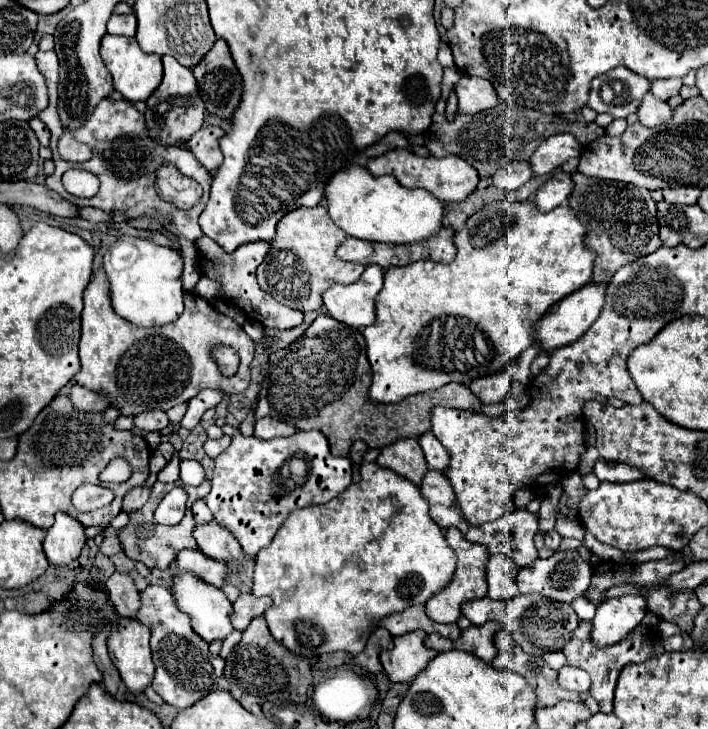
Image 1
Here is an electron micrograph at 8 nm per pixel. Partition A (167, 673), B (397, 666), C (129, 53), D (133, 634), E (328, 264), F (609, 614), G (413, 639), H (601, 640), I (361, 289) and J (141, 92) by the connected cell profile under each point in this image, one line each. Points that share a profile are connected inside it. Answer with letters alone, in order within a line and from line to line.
A
B G
C J
D
E
F H
I

